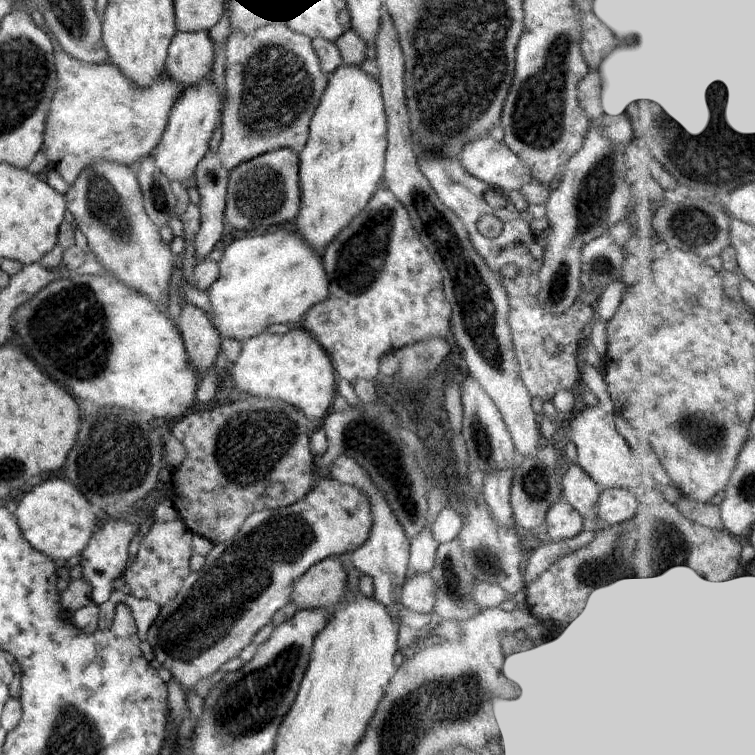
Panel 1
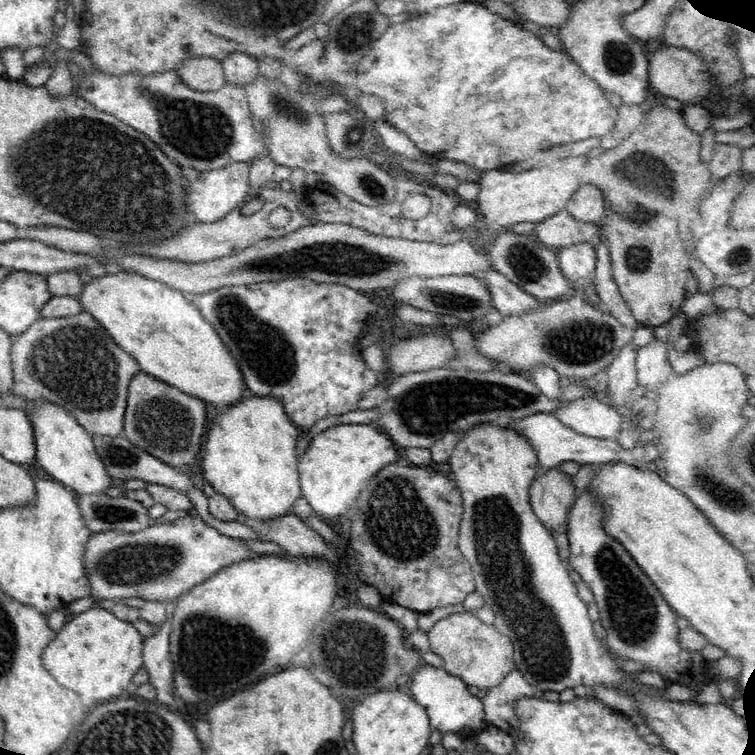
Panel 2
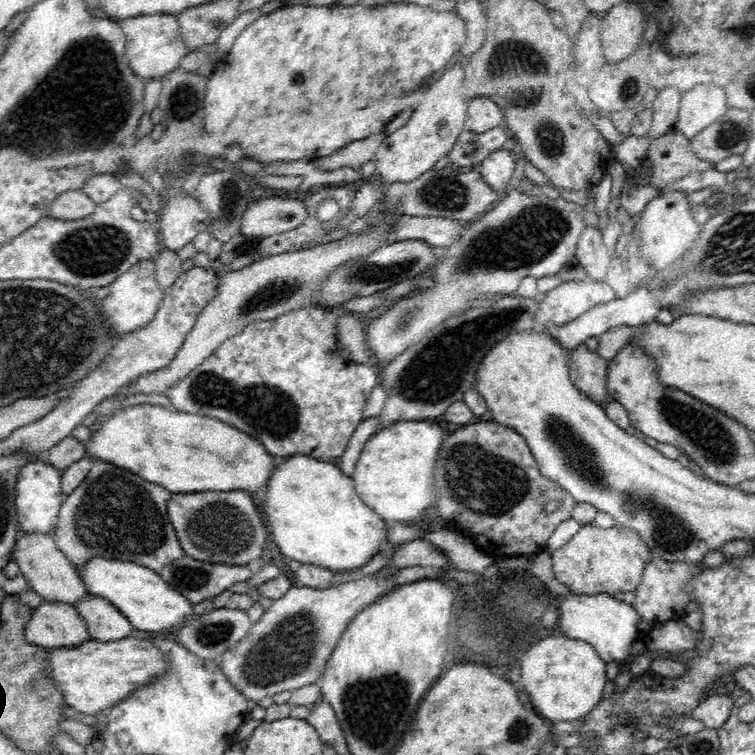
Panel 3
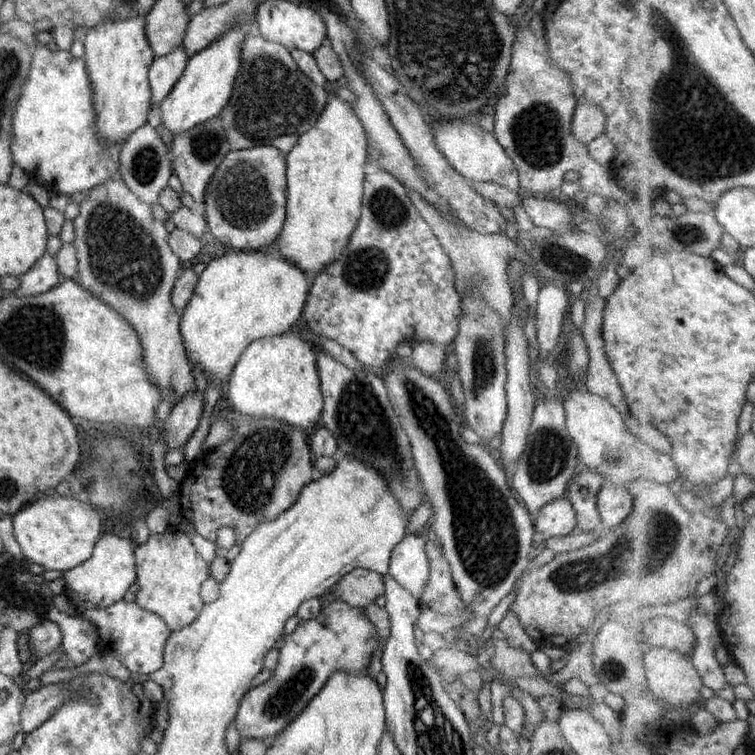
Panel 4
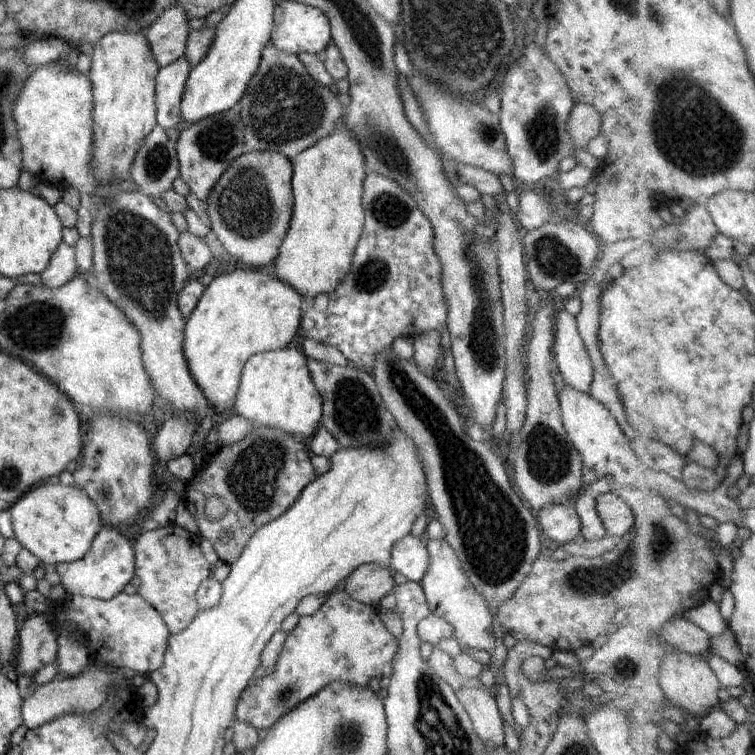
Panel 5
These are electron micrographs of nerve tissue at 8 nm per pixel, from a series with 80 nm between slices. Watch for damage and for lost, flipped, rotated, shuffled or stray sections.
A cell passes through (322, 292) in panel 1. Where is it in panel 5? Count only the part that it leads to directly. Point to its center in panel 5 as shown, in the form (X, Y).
(245, 313)

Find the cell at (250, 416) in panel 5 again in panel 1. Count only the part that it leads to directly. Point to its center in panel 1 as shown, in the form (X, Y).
(292, 367)

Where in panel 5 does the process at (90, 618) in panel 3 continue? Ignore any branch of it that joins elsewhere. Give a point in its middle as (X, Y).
(171, 80)

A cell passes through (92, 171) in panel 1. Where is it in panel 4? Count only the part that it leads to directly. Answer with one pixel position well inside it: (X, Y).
(122, 255)

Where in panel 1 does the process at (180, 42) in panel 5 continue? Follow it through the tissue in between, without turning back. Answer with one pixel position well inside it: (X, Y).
(199, 0)

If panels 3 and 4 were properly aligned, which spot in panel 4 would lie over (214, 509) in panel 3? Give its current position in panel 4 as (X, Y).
(268, 191)

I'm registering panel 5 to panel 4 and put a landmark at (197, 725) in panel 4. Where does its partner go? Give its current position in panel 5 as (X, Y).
(189, 720)

